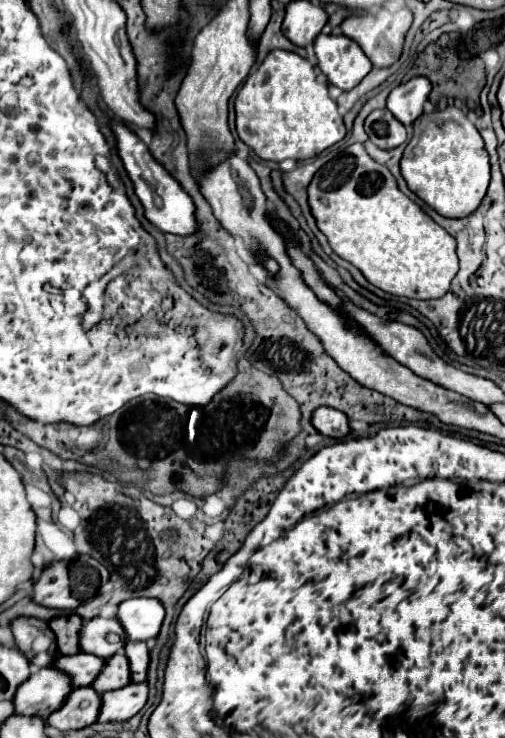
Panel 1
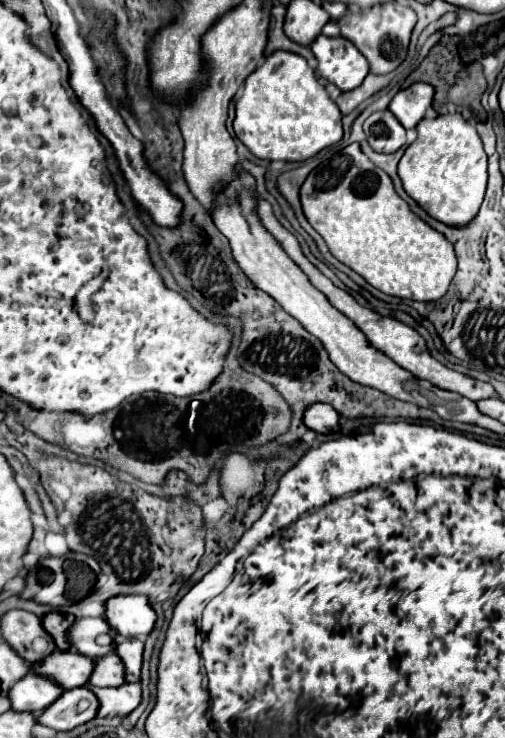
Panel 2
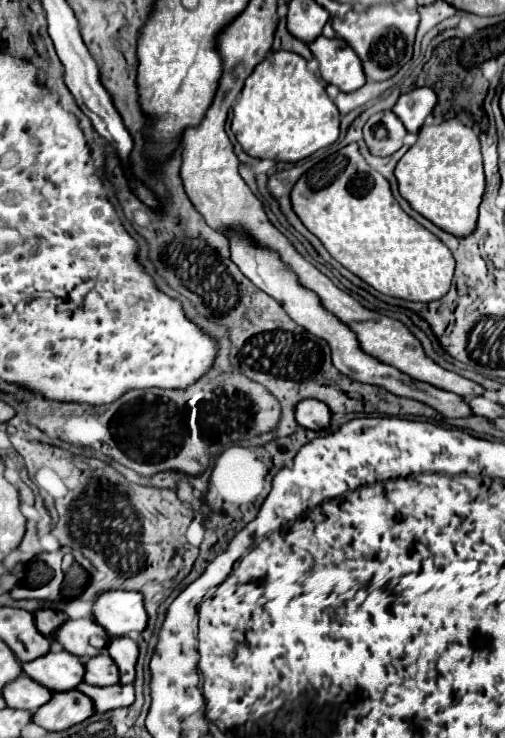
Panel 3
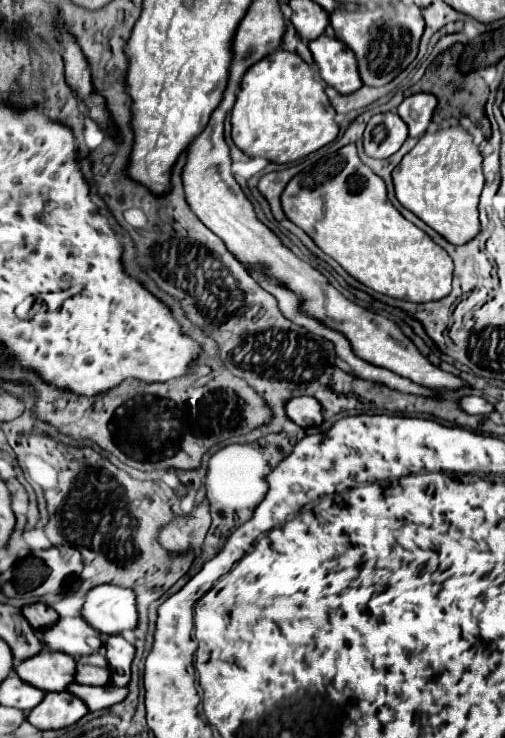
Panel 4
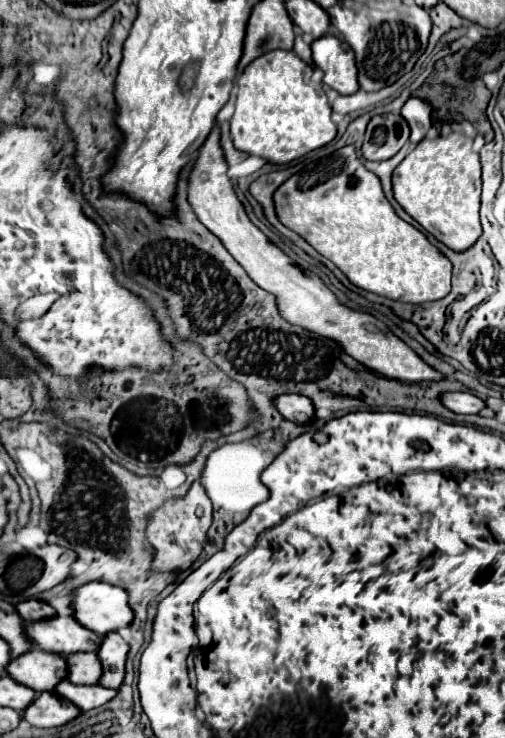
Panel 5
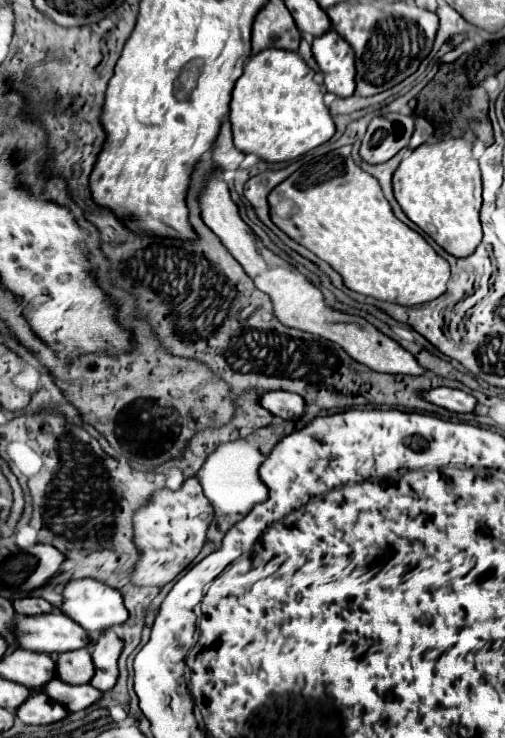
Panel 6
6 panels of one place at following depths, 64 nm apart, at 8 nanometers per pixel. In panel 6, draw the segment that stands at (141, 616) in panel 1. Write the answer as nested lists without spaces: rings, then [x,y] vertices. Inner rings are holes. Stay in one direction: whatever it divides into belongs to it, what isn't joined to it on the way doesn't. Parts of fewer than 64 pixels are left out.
[[[92,578],[68,582],[62,596],[62,610],[90,634],[100,634],[128,620],[122,594]]]

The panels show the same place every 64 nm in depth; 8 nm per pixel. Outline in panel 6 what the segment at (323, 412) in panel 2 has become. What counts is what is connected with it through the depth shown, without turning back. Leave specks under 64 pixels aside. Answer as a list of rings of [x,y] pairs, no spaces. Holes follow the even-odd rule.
[[[268,392],[262,396],[262,406],[270,410],[274,416],[284,420],[298,420],[306,412],[306,402],[300,394],[292,392]]]

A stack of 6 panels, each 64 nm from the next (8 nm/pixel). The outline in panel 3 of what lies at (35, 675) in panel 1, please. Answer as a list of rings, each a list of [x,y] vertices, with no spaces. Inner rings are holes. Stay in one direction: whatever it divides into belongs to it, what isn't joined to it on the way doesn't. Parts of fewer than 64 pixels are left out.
[[[20,674],[12,684],[8,684],[8,688],[4,688],[4,700],[8,708],[28,710],[32,714],[42,704],[46,704],[52,698],[52,694],[54,694],[52,690],[38,684],[36,680],[30,680],[30,676],[26,674]]]

